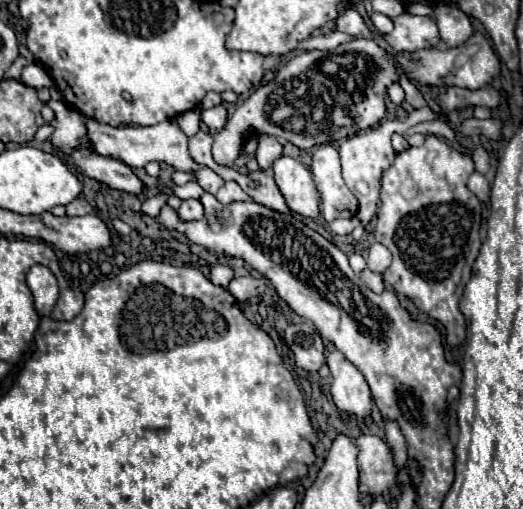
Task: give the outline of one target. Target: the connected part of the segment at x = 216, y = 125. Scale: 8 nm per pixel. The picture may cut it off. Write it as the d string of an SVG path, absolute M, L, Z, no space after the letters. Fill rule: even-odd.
M219 104L219 106L213 106L209 110L203 110L201 112L201 120L207 124L209 130L213 132L219 132L223 130L223 126L227 124L227 104Z

